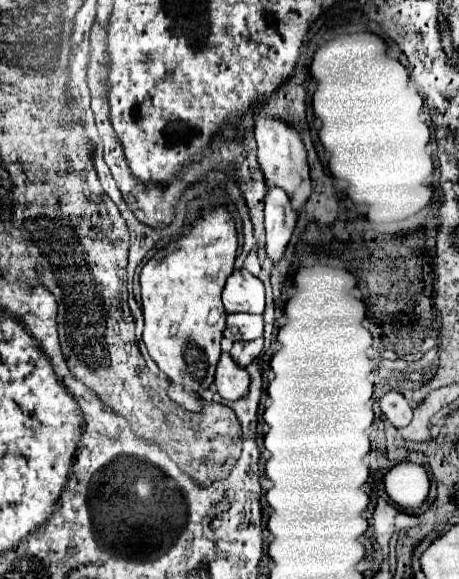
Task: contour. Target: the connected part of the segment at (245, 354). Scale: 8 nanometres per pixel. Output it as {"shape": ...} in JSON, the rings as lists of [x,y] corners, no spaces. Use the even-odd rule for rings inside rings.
{"shape":[[[257,338],[257,340],[251,340],[251,342],[235,342],[233,348],[231,348],[231,356],[233,360],[239,364],[239,366],[247,366],[251,364],[253,358],[257,358],[257,354],[263,350],[263,338]]]}

